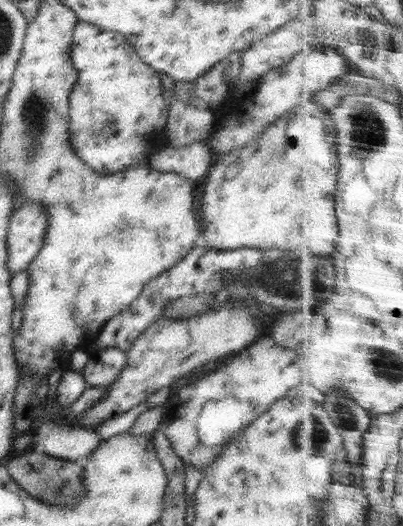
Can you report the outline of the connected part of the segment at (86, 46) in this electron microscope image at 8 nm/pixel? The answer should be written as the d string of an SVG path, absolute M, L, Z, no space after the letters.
M79 22L73 33L70 54L78 76L68 98L70 144L75 155L100 174L146 164L147 154L165 131L170 112L162 96L160 73L143 63L118 31Z

